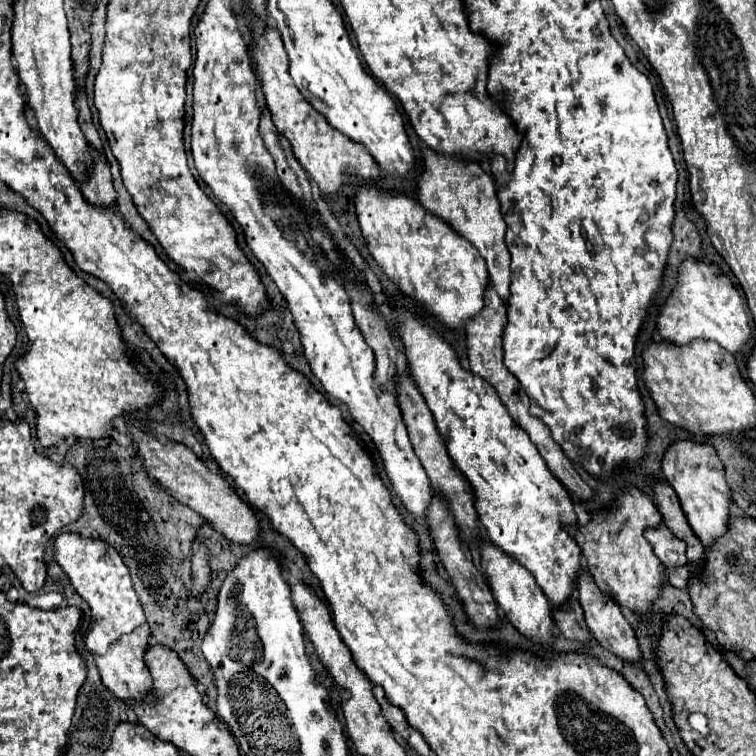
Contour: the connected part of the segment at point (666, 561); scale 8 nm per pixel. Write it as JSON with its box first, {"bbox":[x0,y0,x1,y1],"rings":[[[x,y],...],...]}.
{"bbox":[646,528,686,568],"rings":[[[654,528],[646,530],[646,540],[652,544],[654,554],[660,558],[660,562],[670,568],[670,562],[676,566],[686,564],[686,544],[678,540],[668,528]]]}

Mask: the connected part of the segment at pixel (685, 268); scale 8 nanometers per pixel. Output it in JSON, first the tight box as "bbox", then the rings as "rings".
{"bbox":[656,258,752,354],"rings":[[[686,258],[682,262],[678,286],[662,306],[656,324],[664,342],[686,346],[696,338],[714,340],[730,354],[738,354],[752,336],[752,326],[744,300],[734,284],[728,280],[728,276],[718,274],[712,264],[696,262],[692,258]]]}

